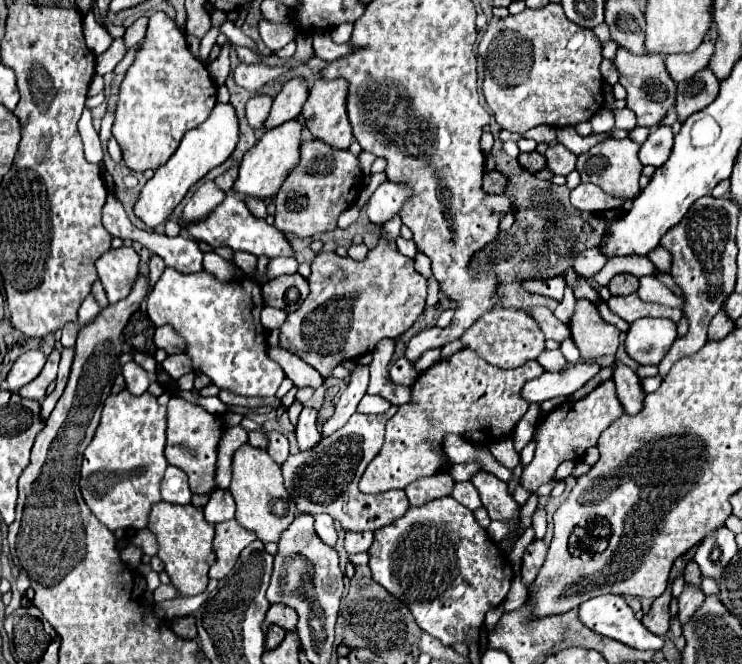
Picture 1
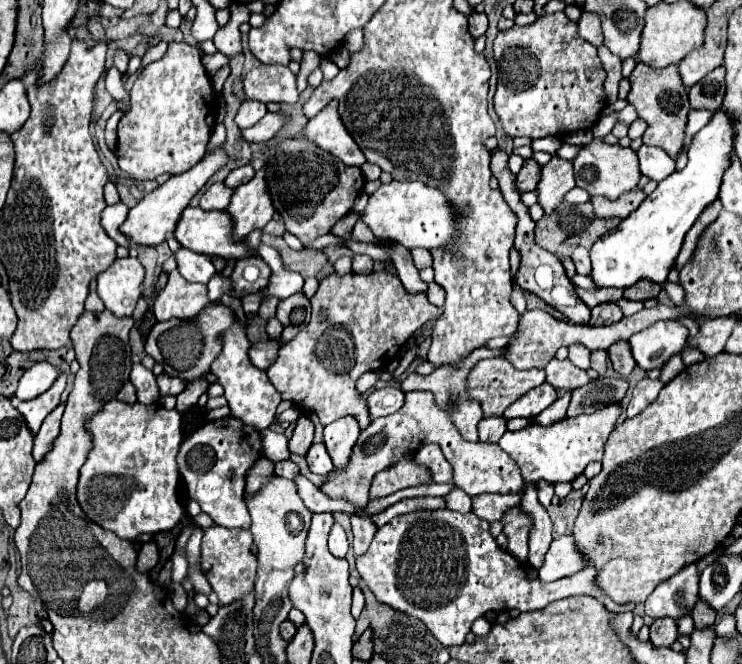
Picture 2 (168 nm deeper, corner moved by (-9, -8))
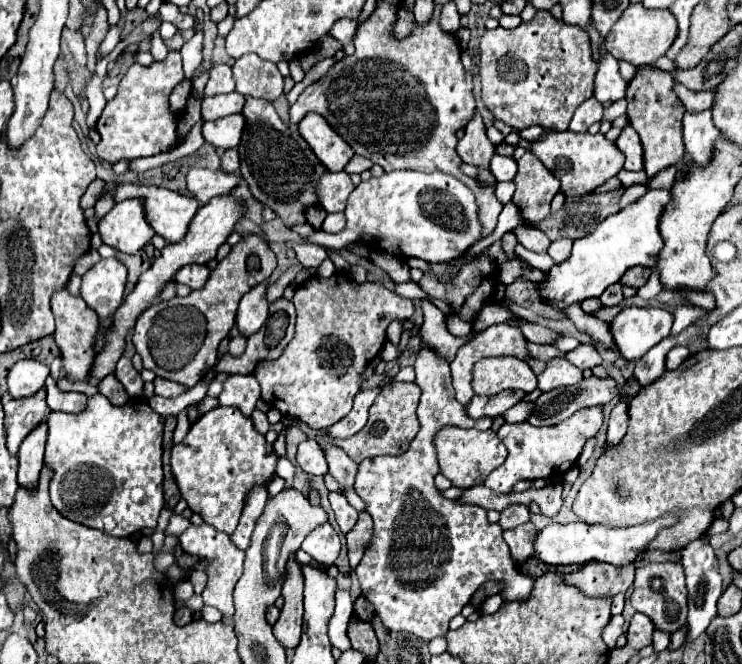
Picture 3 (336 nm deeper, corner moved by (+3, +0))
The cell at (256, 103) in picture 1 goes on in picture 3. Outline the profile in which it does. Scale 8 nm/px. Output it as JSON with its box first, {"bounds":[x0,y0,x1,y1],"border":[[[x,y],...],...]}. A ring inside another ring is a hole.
{"bounds":[202,92,244,120],"border":[[[238,92],[204,96],[202,118],[204,120],[218,120],[218,118],[224,118],[230,114],[238,114],[242,106],[244,106],[244,96],[240,96]]]}

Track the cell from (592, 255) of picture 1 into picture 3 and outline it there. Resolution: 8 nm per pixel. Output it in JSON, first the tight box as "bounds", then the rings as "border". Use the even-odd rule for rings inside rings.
{"bounds":[548,238,572,262],"border":[[[560,238],[560,240],[552,242],[548,248],[548,254],[554,262],[564,262],[570,256],[570,252],[572,252],[572,240],[570,238]]]}

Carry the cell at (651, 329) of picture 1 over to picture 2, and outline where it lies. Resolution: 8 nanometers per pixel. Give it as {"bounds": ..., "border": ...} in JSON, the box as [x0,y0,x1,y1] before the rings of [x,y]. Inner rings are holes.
{"bounds":[630,320,688,370],"border":[[[678,320],[656,322],[634,334],[630,340],[632,356],[642,370],[662,368],[688,342],[688,328]]]}

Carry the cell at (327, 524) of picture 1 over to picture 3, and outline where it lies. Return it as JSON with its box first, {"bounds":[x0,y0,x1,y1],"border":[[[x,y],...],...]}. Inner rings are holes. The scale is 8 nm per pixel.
{"bounds":[302,524,340,564],"border":[[[322,524],[314,532],[310,532],[302,544],[302,550],[308,552],[314,560],[322,564],[334,564],[340,554],[340,538],[338,532],[330,524]]]}

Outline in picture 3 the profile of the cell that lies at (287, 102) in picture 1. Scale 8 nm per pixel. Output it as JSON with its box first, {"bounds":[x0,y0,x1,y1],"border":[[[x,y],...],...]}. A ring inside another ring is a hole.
{"bounds":[202,114,244,148],"border":[[[240,114],[226,116],[222,120],[212,120],[202,124],[202,136],[208,144],[216,148],[236,148],[244,128],[244,118]]]}

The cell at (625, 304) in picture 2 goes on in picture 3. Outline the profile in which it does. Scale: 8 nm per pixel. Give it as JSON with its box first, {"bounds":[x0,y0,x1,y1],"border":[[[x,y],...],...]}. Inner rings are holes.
{"bounds":[600,284,622,306],"border":[[[612,284],[612,288],[606,288],[600,296],[602,306],[618,306],[622,302],[622,286],[620,284]]]}

